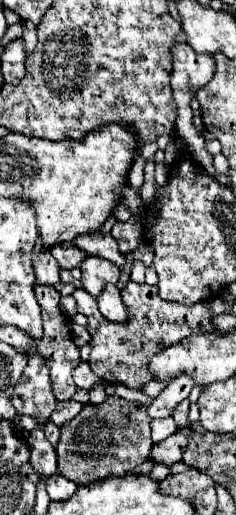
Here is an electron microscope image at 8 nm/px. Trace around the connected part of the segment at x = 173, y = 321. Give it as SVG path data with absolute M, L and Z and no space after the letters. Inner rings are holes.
M128 282L128 286L122 290L122 300L128 308L130 318L124 324L106 322L106 318L102 318L96 306L96 300L86 294L86 290L74 290L72 296L78 302L78 312L88 318L88 332L92 334L92 352L88 364L92 372L108 384L124 384L128 388L142 390L142 386L152 380L148 362L156 352L191 334L214 332L214 314L208 310L208 302L198 302L194 306L164 302L158 296L158 286Z

